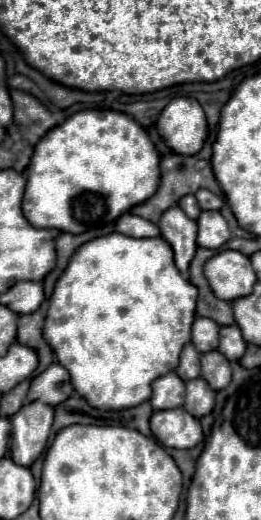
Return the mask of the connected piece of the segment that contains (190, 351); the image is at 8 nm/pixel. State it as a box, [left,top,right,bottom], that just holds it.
[177,344,201,380]

